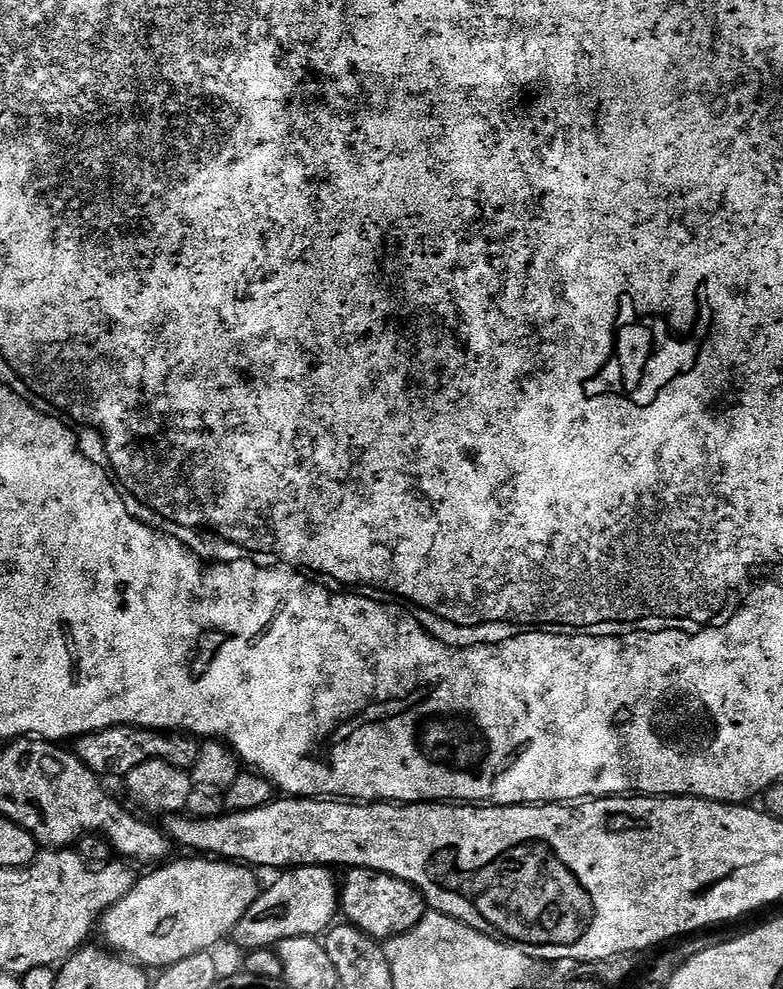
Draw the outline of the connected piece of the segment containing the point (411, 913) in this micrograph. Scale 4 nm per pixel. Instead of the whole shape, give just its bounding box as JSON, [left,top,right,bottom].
[339,868,425,942]

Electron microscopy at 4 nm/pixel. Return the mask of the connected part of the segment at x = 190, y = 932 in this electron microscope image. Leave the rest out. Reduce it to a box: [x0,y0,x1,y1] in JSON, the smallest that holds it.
[102,858,258,970]

